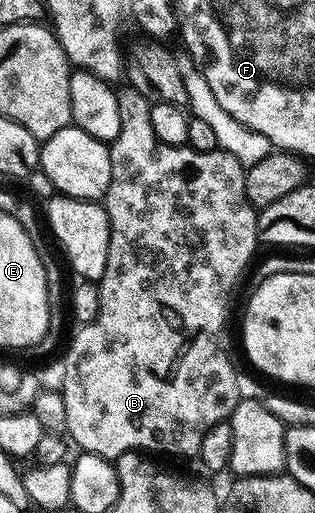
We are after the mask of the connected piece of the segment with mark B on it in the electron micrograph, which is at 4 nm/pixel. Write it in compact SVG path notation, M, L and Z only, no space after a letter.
M132 87L123 88L118 92L119 99L119 135L109 145L109 154L111 155L111 183L109 184L109 192L103 198L103 204L107 215L109 216L109 246L107 247L107 267L103 271L99 288L101 291L101 302L99 303L99 311L97 318L90 325L80 326L76 331L77 334L69 341L69 350L65 353L65 374L61 377L59 390L63 397L63 403L66 404L66 425L68 436L71 438L74 446L78 445L78 450L94 453L100 457L116 459L122 457L124 453L132 453L134 451L150 451L154 449L157 453L178 453L181 457L189 457L200 454L201 444L203 443L203 435L207 435L207 431L212 425L217 425L220 421L229 421L232 413L236 409L237 402L243 397L243 392L237 386L237 373L233 370L233 361L229 358L229 353L225 350L225 320L229 317L229 296L233 293L233 288L237 285L237 280L245 273L245 268L249 265L249 260L253 257L253 252L259 246L259 238L257 235L257 215L258 210L253 208L252 203L247 199L247 191L245 190L245 170L246 166L239 163L239 159L235 159L235 155L225 153L222 149L212 149L209 153L203 151L195 151L188 147L180 145L168 145L163 143L155 135L155 131L151 127L151 115L149 114L149 106L151 104L148 97L144 97L138 89Z

